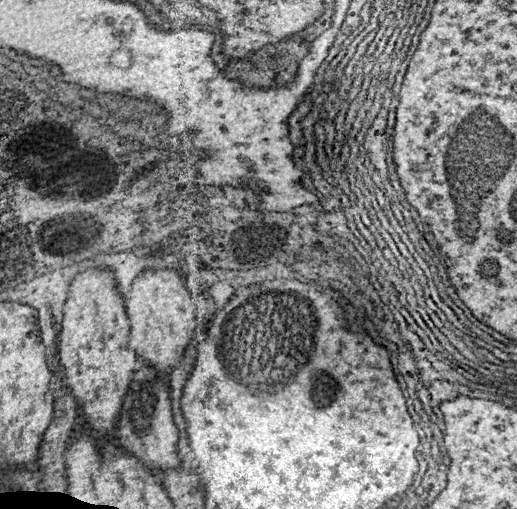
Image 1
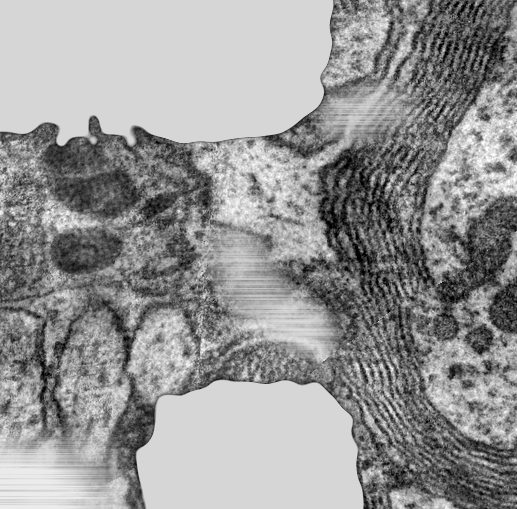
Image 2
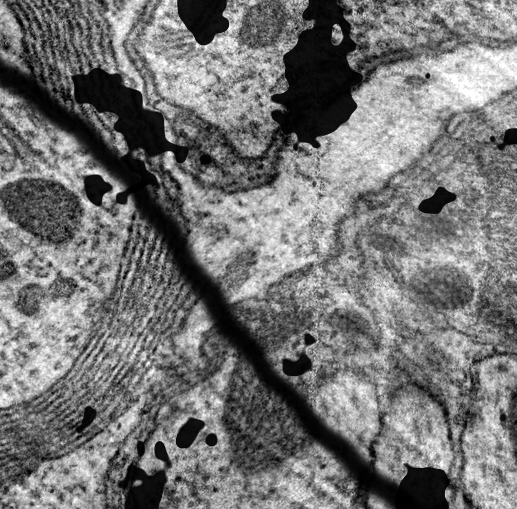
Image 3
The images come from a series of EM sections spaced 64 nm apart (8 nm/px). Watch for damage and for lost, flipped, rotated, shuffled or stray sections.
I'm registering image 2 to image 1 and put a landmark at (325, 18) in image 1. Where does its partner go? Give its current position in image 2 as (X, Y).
(369, 77)

